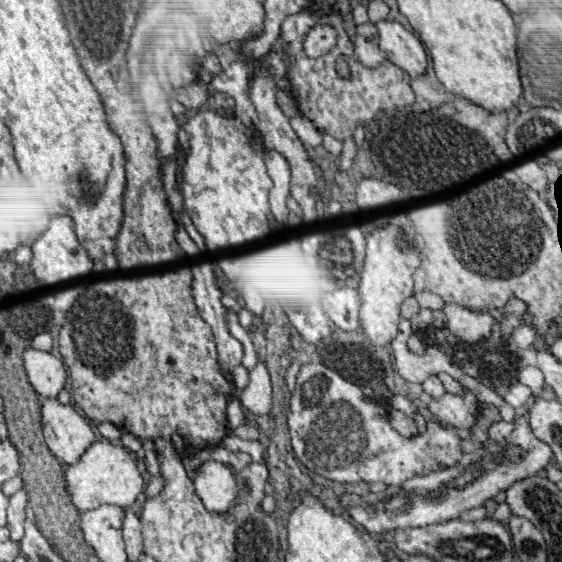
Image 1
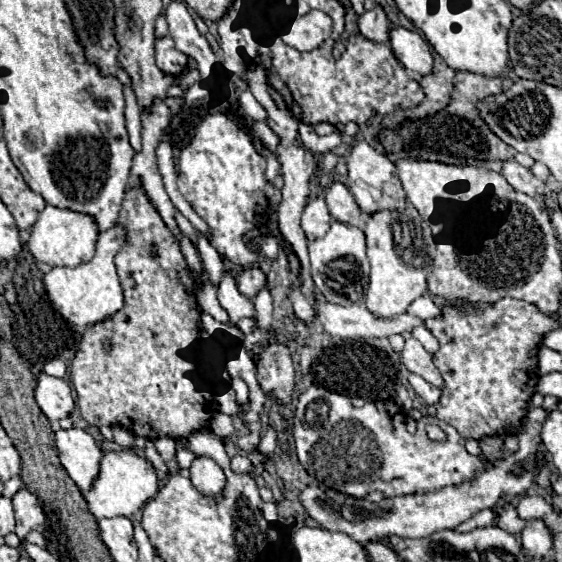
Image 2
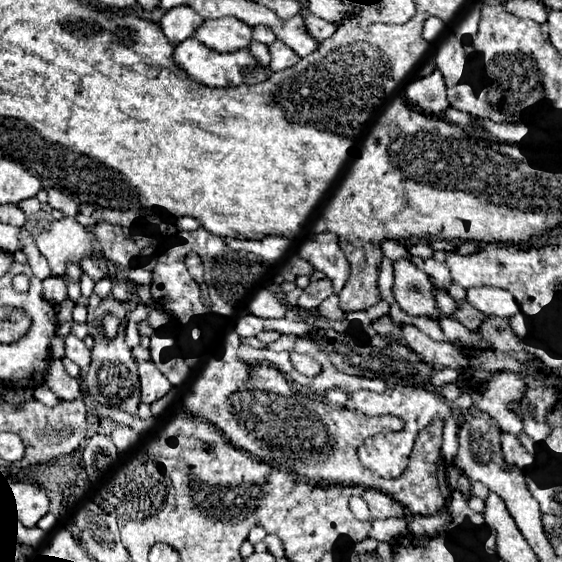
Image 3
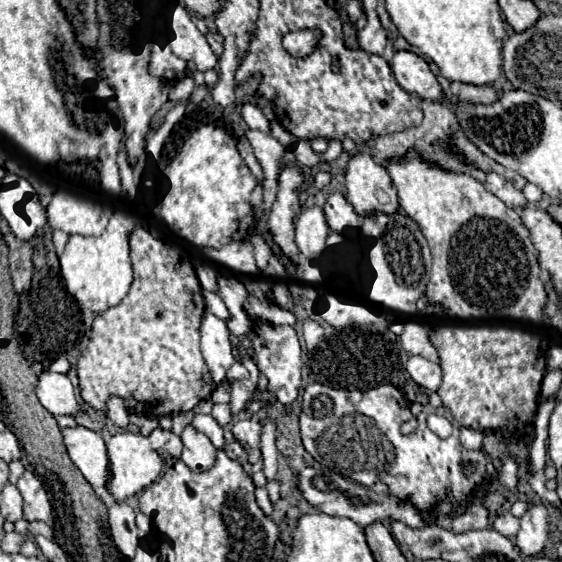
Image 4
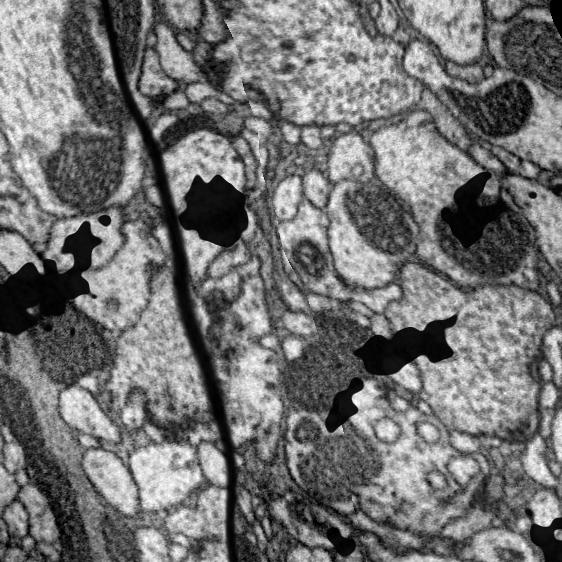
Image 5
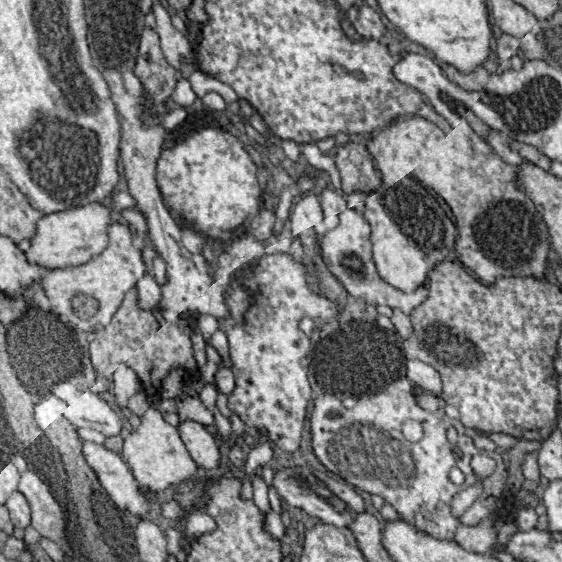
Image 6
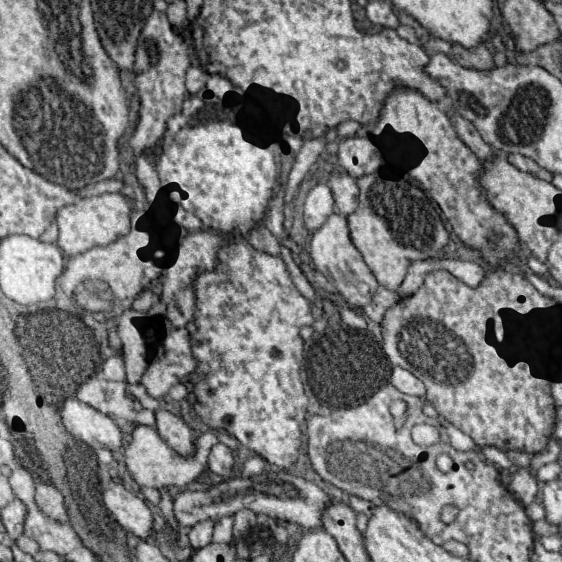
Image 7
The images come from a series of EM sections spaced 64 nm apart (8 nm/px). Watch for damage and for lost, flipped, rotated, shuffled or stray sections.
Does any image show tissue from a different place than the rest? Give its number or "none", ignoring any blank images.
3

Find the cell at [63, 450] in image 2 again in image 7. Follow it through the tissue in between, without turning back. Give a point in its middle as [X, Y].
[132, 514]

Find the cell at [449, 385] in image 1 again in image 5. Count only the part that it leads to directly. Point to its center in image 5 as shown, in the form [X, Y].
[382, 330]

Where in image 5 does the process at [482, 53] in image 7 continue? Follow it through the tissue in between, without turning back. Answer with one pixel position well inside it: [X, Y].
[471, 73]

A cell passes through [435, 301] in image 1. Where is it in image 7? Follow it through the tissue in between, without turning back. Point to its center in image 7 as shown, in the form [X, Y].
[336, 257]

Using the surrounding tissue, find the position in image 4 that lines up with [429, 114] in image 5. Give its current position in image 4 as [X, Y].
[435, 133]

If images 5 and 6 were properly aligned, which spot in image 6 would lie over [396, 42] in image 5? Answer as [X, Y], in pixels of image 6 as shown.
[381, 48]

